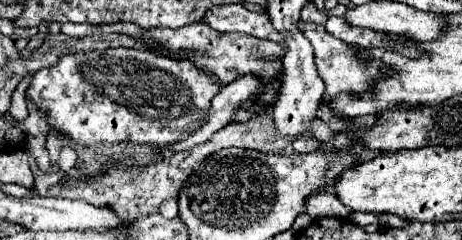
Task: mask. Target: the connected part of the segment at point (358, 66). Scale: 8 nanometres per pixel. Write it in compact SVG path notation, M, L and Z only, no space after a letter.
M297 23L299 29L305 33L305 37L311 41L313 49L315 49L315 65L319 71L319 77L325 81L325 93L323 93L323 103L319 107L327 107L333 115L337 115L335 109L331 109L329 103L333 103L333 99L339 93L351 93L351 95L363 95L367 89L371 89L379 79L393 75L393 69L387 67L383 61L379 59L367 59L361 57L359 51L355 47L349 47L347 43L335 39L333 35L327 35L323 25L315 25L315 23Z

